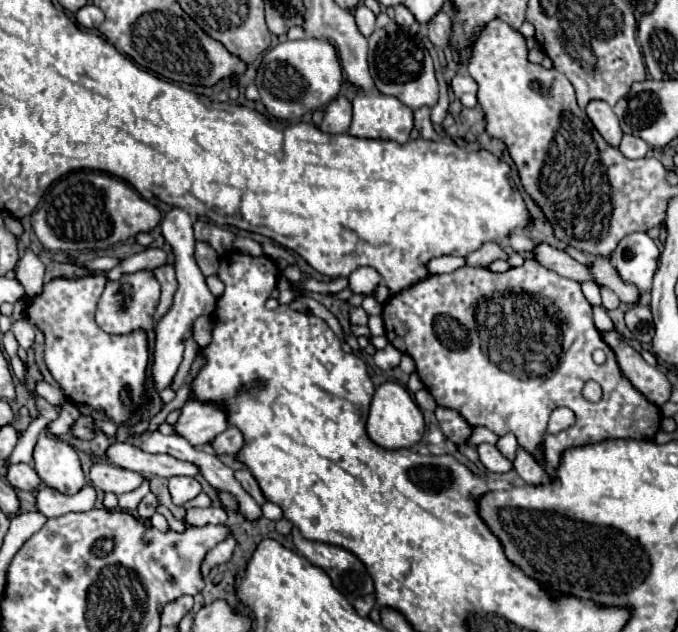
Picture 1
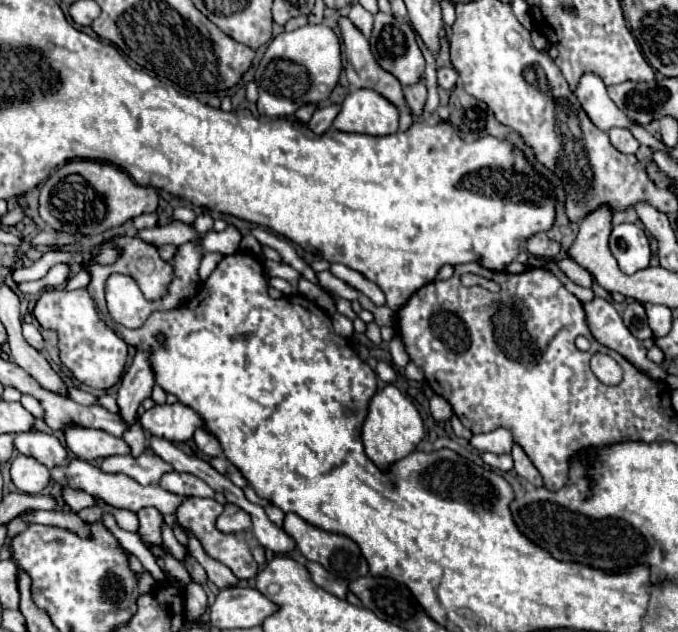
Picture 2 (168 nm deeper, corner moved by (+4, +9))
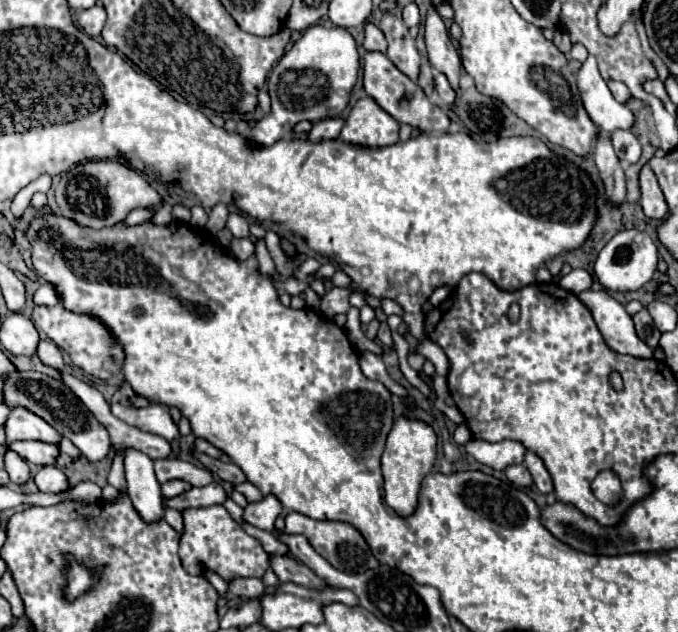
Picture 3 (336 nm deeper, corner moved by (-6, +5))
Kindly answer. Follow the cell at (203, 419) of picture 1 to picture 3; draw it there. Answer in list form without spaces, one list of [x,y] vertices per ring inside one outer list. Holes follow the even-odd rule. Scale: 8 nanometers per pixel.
[[[112,404],[112,414],[118,416],[120,420],[124,420],[126,424],[140,428],[142,432],[158,434],[158,436],[166,438],[168,442],[172,442],[180,436],[168,410],[160,404],[150,404],[146,408],[130,408],[130,406],[122,406],[122,404]]]

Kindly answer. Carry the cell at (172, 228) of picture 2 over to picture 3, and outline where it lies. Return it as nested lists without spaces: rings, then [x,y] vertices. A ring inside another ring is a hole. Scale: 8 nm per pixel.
[[[233,212],[229,214],[227,220],[227,228],[236,236],[236,238],[246,238],[250,232],[248,232],[248,218],[239,212]]]

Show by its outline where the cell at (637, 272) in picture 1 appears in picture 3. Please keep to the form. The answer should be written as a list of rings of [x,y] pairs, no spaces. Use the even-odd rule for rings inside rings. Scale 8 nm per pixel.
[[[622,230],[600,250],[594,262],[594,276],[606,290],[630,292],[630,290],[640,290],[646,282],[652,280],[656,264],[658,264],[658,250],[652,238],[640,230]]]

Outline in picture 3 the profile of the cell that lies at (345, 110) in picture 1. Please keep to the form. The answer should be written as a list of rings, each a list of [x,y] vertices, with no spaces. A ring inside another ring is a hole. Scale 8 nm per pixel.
[[[326,118],[312,124],[312,130],[308,134],[310,142],[322,142],[322,140],[336,140],[340,136],[340,130],[344,126],[344,120],[340,118]]]

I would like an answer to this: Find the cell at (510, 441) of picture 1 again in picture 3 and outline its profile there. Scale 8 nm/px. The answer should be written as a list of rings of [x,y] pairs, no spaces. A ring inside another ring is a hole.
[[[470,440],[466,442],[466,452],[474,456],[480,464],[486,464],[494,470],[504,470],[510,464],[522,464],[526,448],[514,440],[502,442],[486,442],[486,440]]]

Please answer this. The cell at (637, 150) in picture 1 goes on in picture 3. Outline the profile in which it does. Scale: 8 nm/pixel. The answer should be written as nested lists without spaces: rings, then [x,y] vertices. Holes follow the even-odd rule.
[[[614,130],[612,132],[612,142],[614,142],[614,150],[616,150],[618,158],[624,164],[638,162],[642,146],[640,146],[638,138],[630,130]]]

